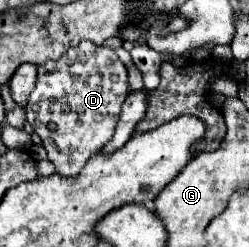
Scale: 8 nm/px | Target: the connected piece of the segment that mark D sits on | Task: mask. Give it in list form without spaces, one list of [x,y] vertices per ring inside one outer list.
[[[82,42],[58,60],[38,66],[38,82],[28,98],[26,112],[60,176],[78,176],[90,156],[98,154],[112,138],[128,94],[128,70],[106,46]]]

